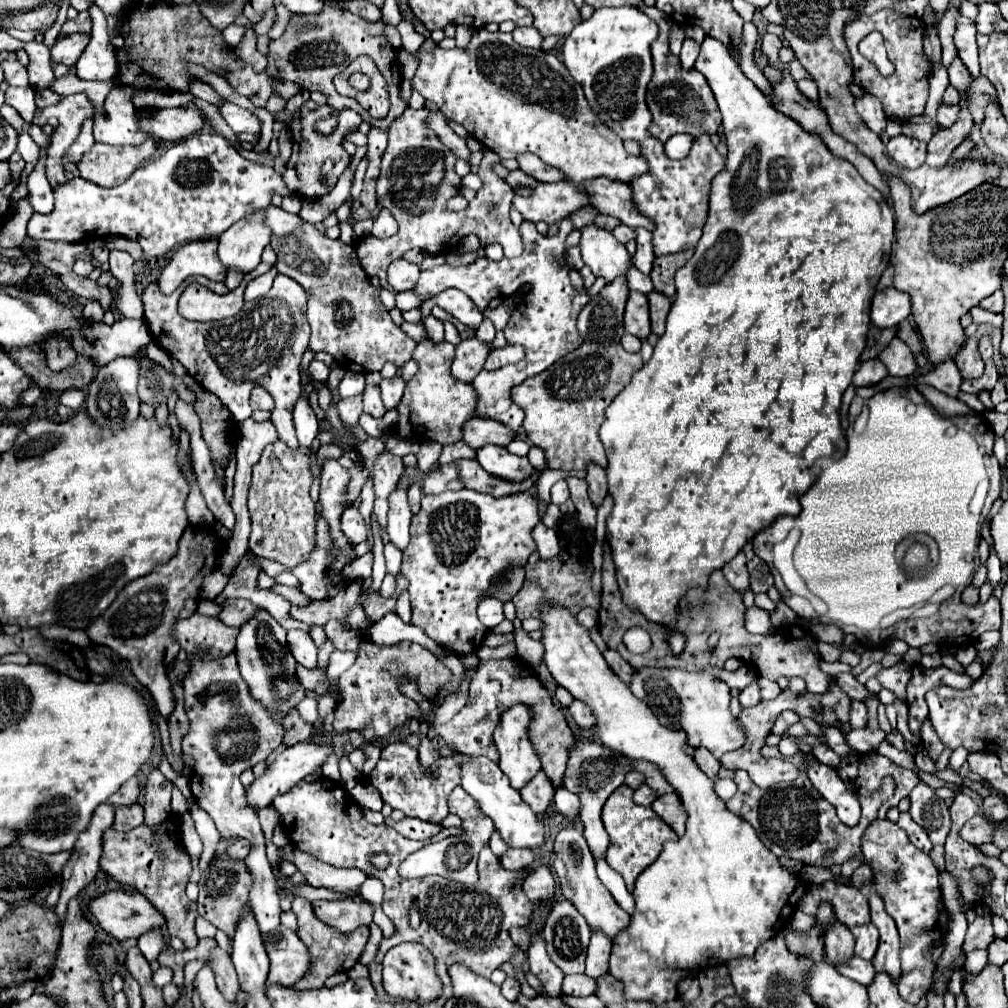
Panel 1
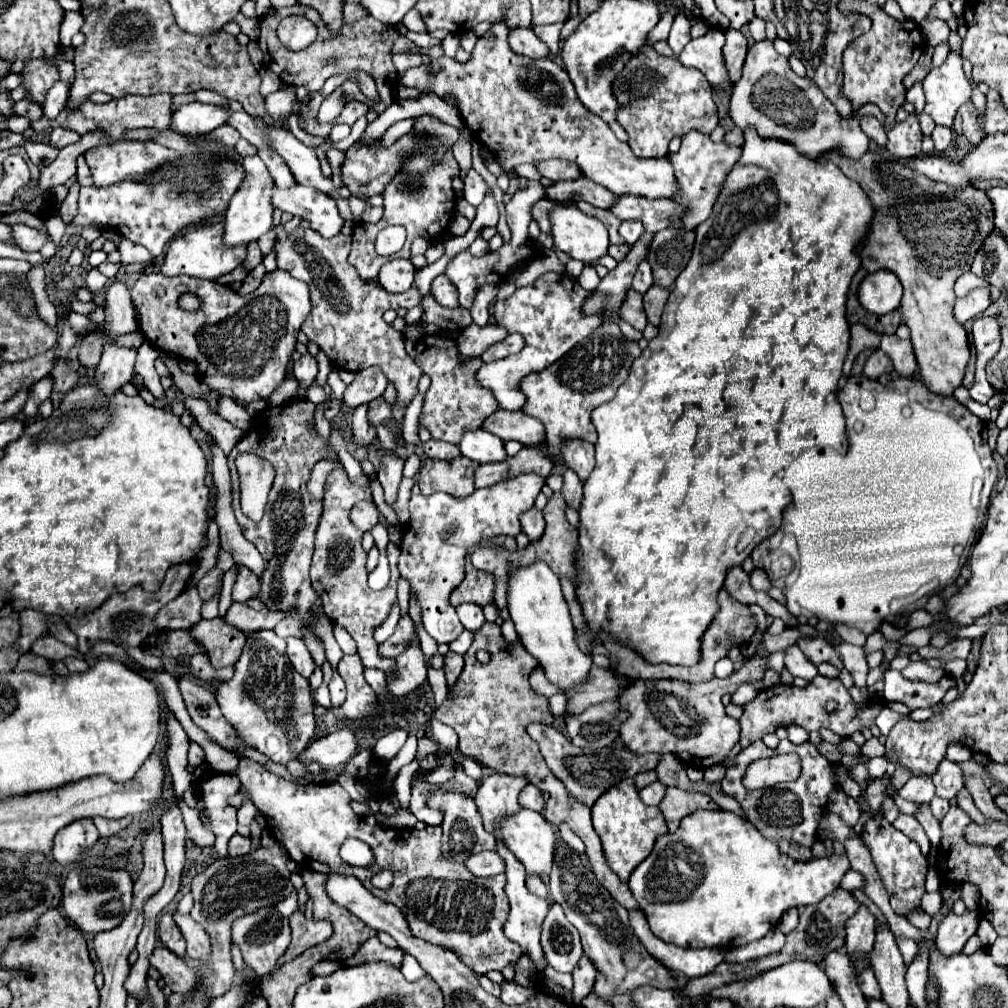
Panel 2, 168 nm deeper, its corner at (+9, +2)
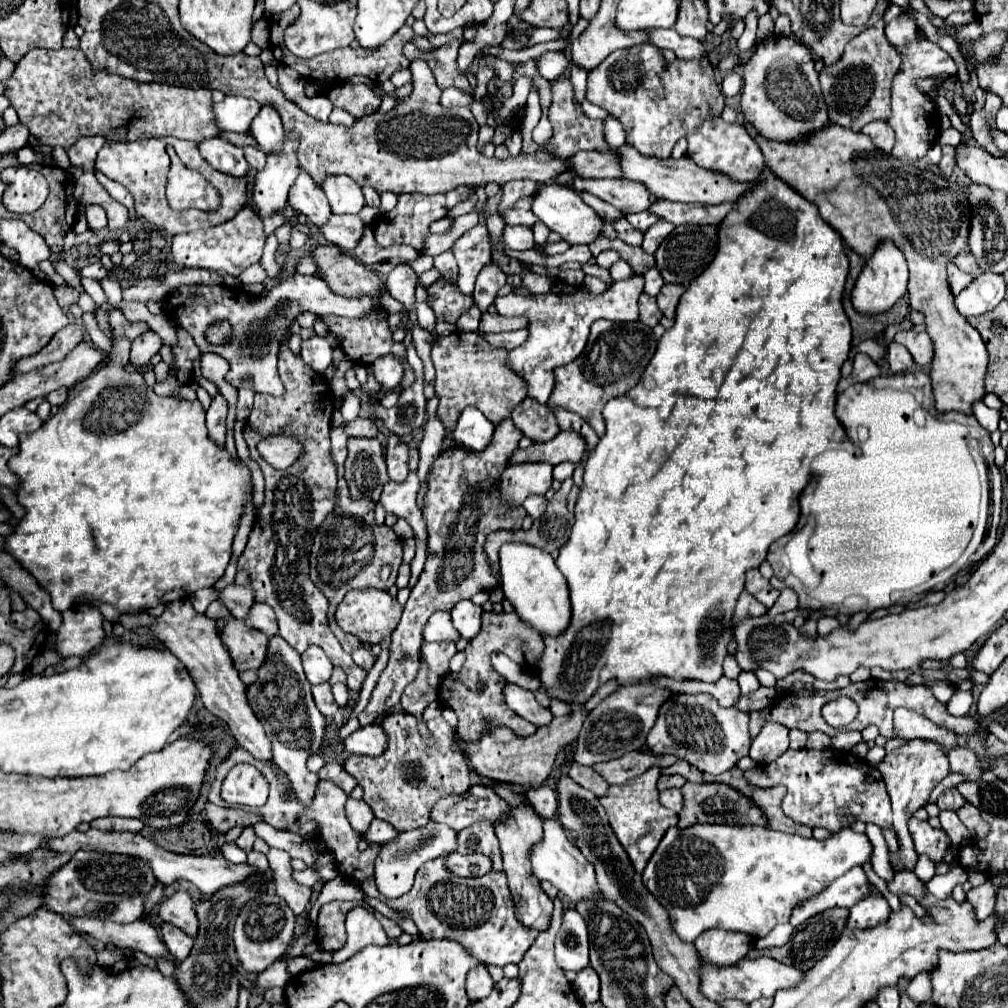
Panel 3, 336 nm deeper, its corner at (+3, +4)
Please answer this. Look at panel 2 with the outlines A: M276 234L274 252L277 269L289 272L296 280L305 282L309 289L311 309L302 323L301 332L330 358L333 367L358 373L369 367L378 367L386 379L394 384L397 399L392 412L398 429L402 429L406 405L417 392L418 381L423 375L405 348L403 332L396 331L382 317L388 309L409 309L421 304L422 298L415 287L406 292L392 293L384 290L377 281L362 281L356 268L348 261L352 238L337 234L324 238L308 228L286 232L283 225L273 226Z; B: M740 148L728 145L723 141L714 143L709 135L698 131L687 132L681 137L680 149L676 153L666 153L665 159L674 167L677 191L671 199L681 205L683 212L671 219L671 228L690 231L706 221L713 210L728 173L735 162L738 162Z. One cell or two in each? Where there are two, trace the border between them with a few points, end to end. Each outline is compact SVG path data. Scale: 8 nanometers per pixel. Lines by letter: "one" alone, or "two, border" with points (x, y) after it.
A: one
B: one

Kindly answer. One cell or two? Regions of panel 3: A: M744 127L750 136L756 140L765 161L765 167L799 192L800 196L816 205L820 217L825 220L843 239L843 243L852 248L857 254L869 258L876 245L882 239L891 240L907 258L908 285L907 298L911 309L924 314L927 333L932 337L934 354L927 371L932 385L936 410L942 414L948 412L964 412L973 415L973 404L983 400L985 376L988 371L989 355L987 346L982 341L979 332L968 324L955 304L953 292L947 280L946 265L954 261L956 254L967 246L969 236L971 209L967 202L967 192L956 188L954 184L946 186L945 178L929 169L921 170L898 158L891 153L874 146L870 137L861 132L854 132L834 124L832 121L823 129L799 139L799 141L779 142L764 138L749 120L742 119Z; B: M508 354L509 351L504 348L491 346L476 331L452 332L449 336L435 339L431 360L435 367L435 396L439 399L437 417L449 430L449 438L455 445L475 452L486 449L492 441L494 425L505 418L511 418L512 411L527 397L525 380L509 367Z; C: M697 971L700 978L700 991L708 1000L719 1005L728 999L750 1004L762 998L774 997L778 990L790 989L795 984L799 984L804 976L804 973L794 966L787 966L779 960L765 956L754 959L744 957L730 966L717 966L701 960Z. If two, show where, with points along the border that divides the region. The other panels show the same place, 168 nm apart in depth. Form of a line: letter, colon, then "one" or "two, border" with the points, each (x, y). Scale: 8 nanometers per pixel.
A: one
B: two, border (495, 424), (489, 421), (473, 405), (468, 405), (459, 414), (455, 426), (449, 431)
C: one

